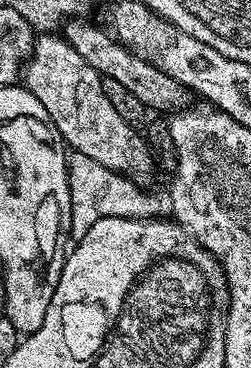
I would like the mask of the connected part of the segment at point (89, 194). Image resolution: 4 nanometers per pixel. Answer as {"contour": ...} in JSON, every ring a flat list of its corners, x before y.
{"contour":[[72,151,68,157,68,180,70,181,70,205,72,206,73,240,86,237,90,225,94,221,102,221,102,217,126,217,127,219,158,219,171,216,171,194,160,191,143,191,137,180,119,175,117,171,106,169,106,165,98,165,98,161,90,161,82,153]]}

